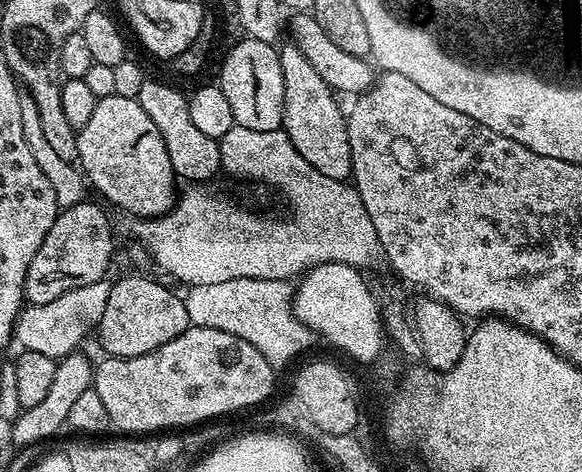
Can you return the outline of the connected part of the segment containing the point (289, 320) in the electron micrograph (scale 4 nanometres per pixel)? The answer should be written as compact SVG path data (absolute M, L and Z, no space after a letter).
M238 279L237 281L220 281L217 285L197 285L187 287L186 294L182 296L185 305L185 313L189 313L189 321L193 327L205 329L221 329L221 333L231 333L233 337L239 337L241 341L247 341L269 361L269 365L276 369L282 369L290 359L298 357L302 351L311 347L311 342L316 342L317 336L310 331L291 309L293 287L285 279Z

